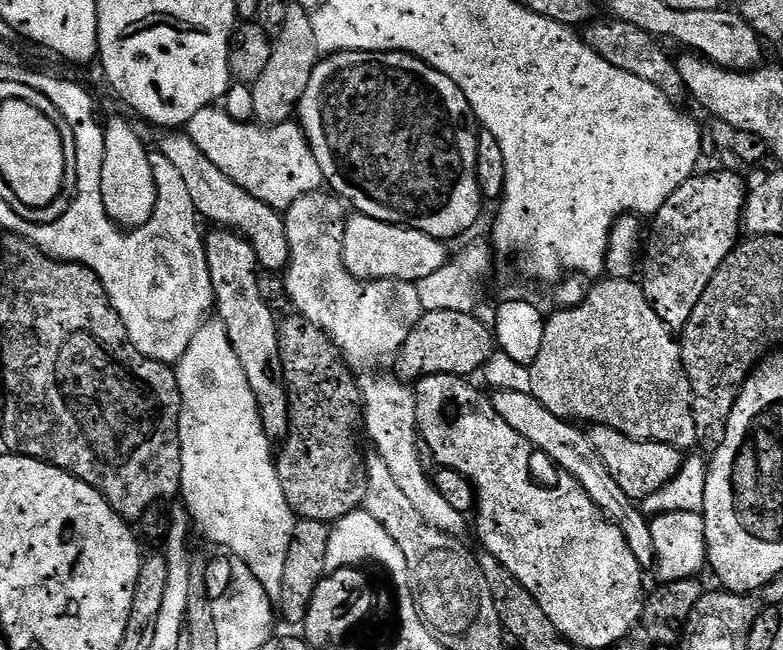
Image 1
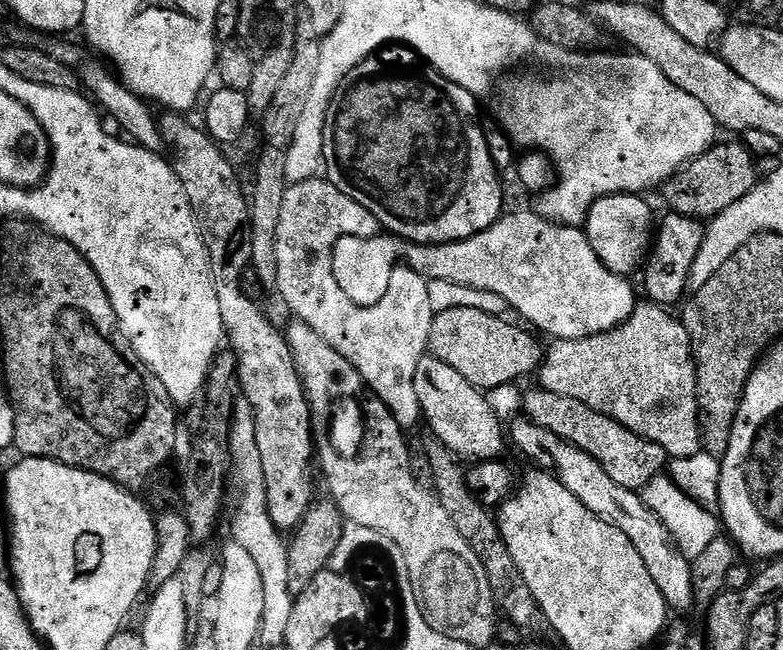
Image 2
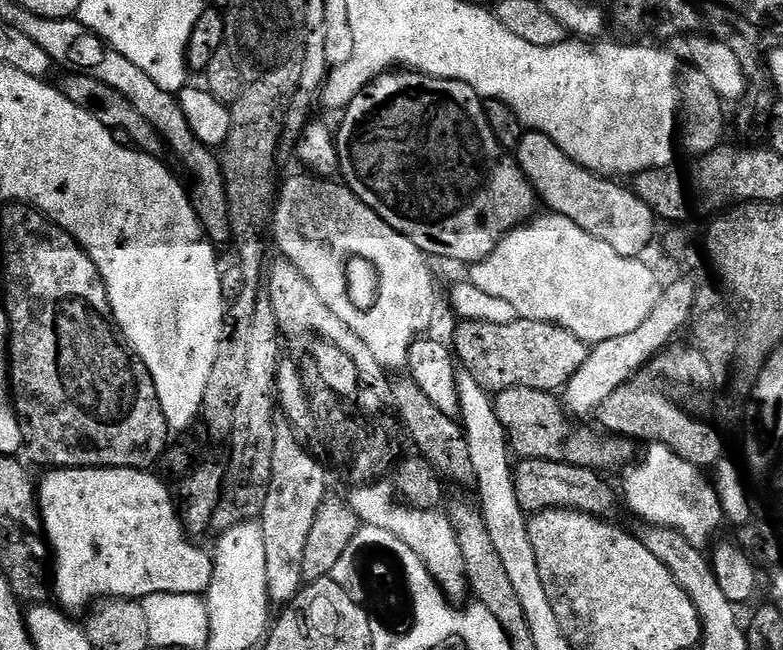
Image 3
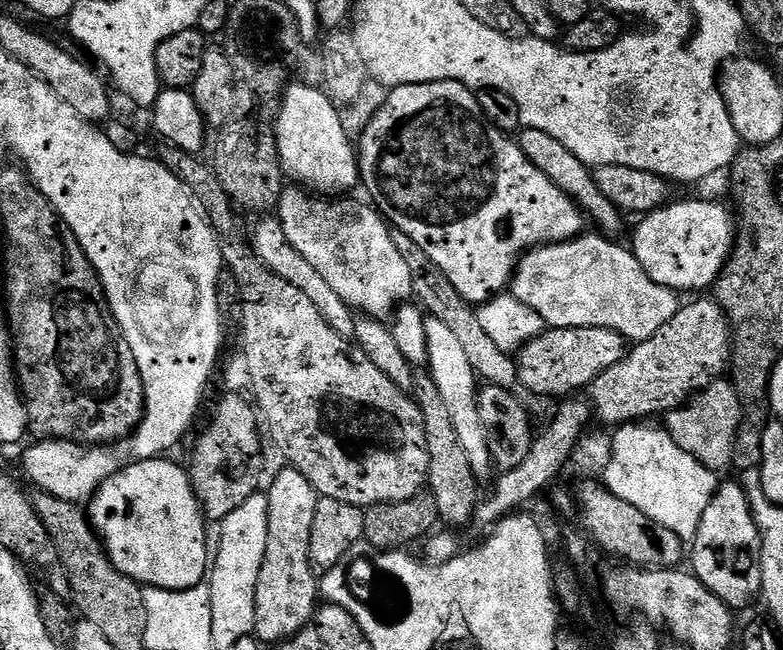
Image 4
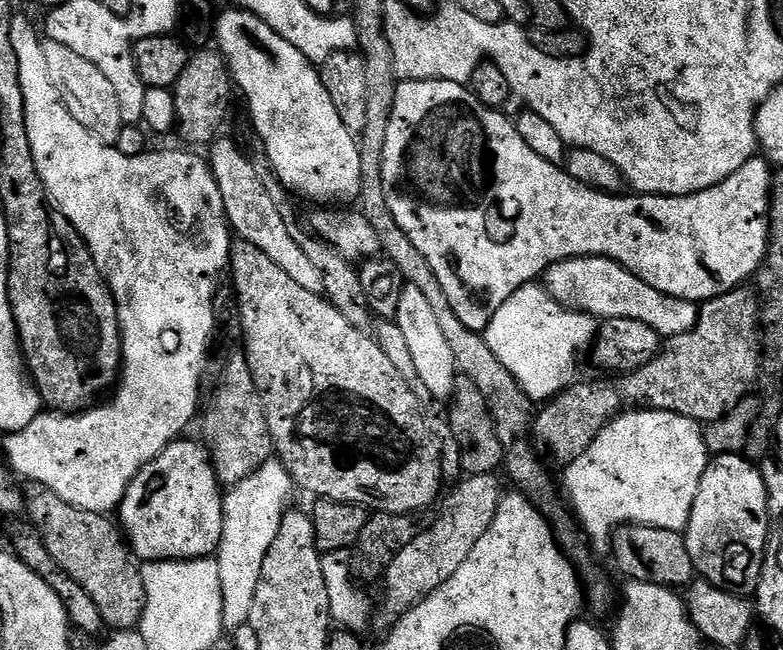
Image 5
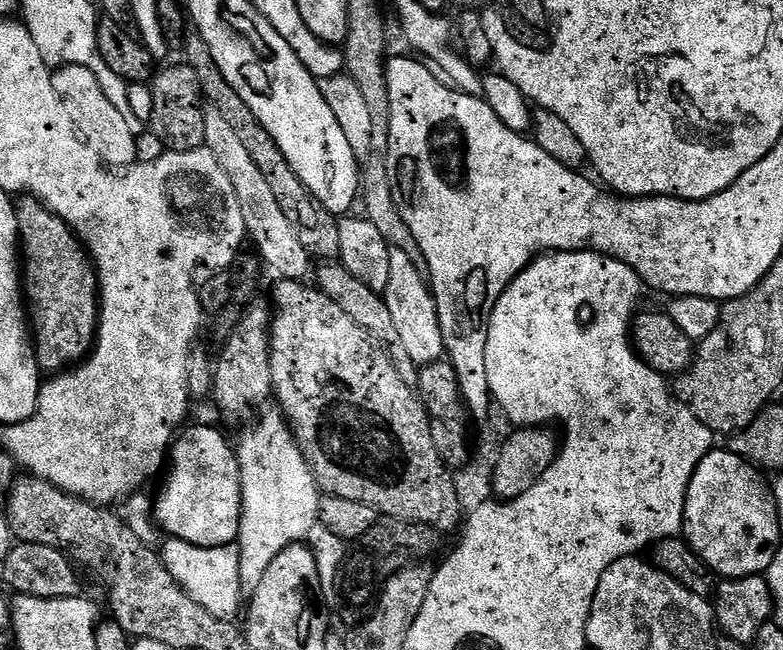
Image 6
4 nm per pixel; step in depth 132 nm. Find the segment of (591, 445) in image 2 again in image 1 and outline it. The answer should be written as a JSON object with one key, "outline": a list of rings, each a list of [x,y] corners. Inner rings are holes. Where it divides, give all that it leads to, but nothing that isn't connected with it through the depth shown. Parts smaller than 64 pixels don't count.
{"outline":[[[593,424],[587,429],[587,434],[606,470],[610,470],[610,478],[614,478],[614,482],[622,486],[622,494],[629,496],[633,502],[641,502],[648,495],[666,487],[678,474],[686,459],[685,453],[675,444],[635,440],[610,426]]]}

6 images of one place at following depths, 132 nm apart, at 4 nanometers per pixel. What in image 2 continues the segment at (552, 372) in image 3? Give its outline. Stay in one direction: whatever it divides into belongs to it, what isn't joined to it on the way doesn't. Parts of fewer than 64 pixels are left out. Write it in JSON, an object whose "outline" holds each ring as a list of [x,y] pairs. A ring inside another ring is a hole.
{"outline":[[[442,310],[432,317],[428,352],[446,362],[446,366],[458,370],[458,374],[462,374],[462,378],[475,388],[504,388],[531,372],[533,375],[546,355],[545,349],[540,349],[539,342],[531,336],[533,333],[527,327],[516,324],[511,324],[504,316],[486,314],[482,310]]]}

